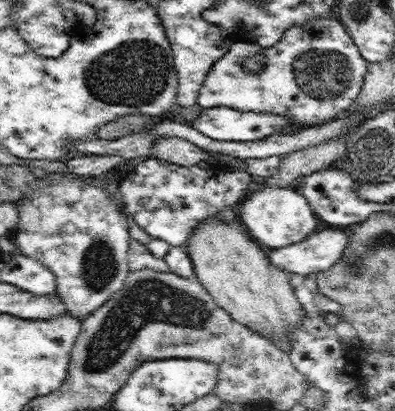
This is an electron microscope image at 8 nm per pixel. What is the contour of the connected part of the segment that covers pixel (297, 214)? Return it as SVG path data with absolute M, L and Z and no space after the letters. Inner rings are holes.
M259 186L259 190L249 190L245 200L237 208L237 219L245 225L249 235L267 250L283 248L289 244L307 240L317 232L319 218L309 206L309 202L293 187Z

